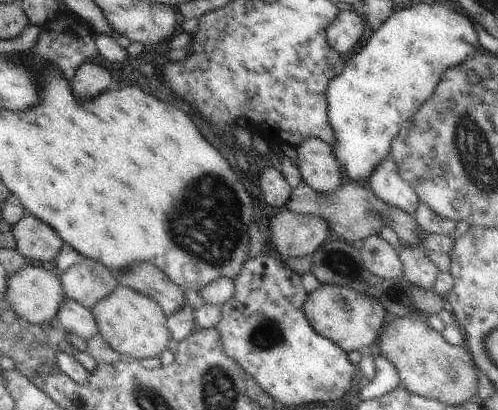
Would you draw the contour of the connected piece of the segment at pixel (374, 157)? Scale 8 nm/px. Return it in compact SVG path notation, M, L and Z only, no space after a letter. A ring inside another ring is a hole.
M423 3L409 5L404 10L394 11L394 14L385 20L385 24L379 26L375 31L368 33L368 40L364 46L362 46L360 52L354 54L350 60L345 62L344 68L336 78L330 82L328 86L328 120L334 130L334 136L336 136L336 146L332 146L334 151L334 158L338 160L340 168L344 174L345 180L352 182L365 182L364 185L368 185L368 180L372 178L372 172L376 172L376 168L380 166L380 162L384 162L384 158L390 154L390 148L392 148L392 140L396 138L400 125L406 120L410 120L419 107L422 106L428 100L432 98L432 94L435 93L435 88L441 83L443 74L448 68L454 68L454 66L460 66L468 56L472 56L474 52L478 51L478 48L482 46L478 42L478 32L474 29L474 22L469 18L466 13L459 13L454 8L446 8L442 4L434 3L432 5Z

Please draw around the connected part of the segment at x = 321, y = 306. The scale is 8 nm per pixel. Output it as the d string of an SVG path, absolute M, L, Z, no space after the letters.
M330 284L321 285L320 288L307 293L303 309L310 326L346 353L352 350L364 351L375 345L381 330L390 319L386 308L376 298L352 288Z

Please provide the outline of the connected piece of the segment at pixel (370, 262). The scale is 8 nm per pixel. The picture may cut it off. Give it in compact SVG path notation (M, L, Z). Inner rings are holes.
M379 234L365 238L359 252L363 265L374 276L383 279L403 276L403 264L398 249L394 249Z

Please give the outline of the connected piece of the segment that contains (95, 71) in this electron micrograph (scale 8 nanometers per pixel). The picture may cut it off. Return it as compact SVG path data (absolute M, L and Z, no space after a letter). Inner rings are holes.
M88 60L76 70L70 86L72 86L72 92L78 98L78 102L86 102L86 100L98 96L106 86L112 88L112 78L110 68Z

